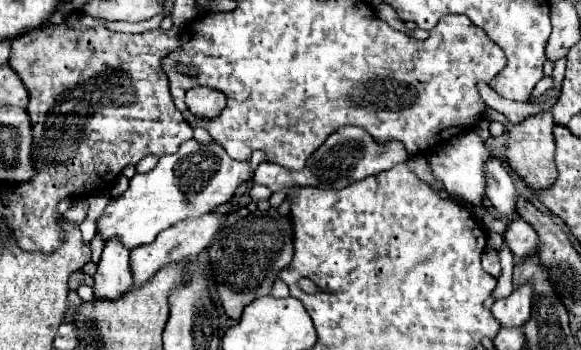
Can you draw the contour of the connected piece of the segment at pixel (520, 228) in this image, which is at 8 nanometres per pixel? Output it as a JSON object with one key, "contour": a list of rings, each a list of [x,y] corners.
{"contour":[[[514,218],[514,220],[506,226],[504,242],[506,242],[506,246],[512,250],[512,254],[514,254],[516,258],[532,256],[532,254],[536,254],[536,250],[538,250],[538,236],[536,236],[536,232],[532,230],[530,224],[526,224],[526,222],[520,220],[520,218]]]}

